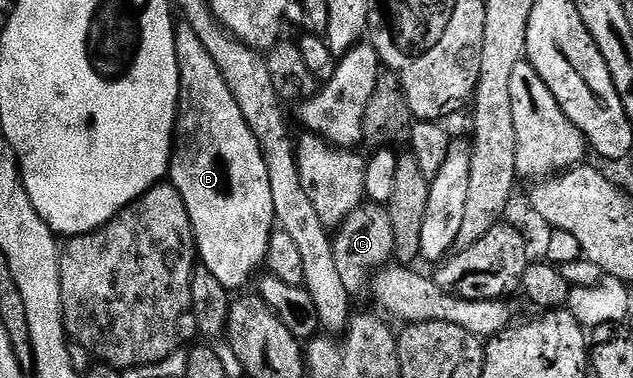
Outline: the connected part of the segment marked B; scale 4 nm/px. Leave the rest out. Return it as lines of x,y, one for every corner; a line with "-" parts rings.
183,23
176,28
175,50
179,68
179,108
175,110
169,181
181,199
185,199
202,268
208,269
220,281
221,287
229,291
243,291
251,276
253,281
264,268
269,239
277,225
269,171
265,167
259,141
253,131
249,131
249,123
245,123
245,115
241,115
241,107
237,107
237,99
233,99
233,91
229,91
229,83
225,83
225,75
221,75
217,63
213,63
213,55
205,51
205,43
197,39
193,27

